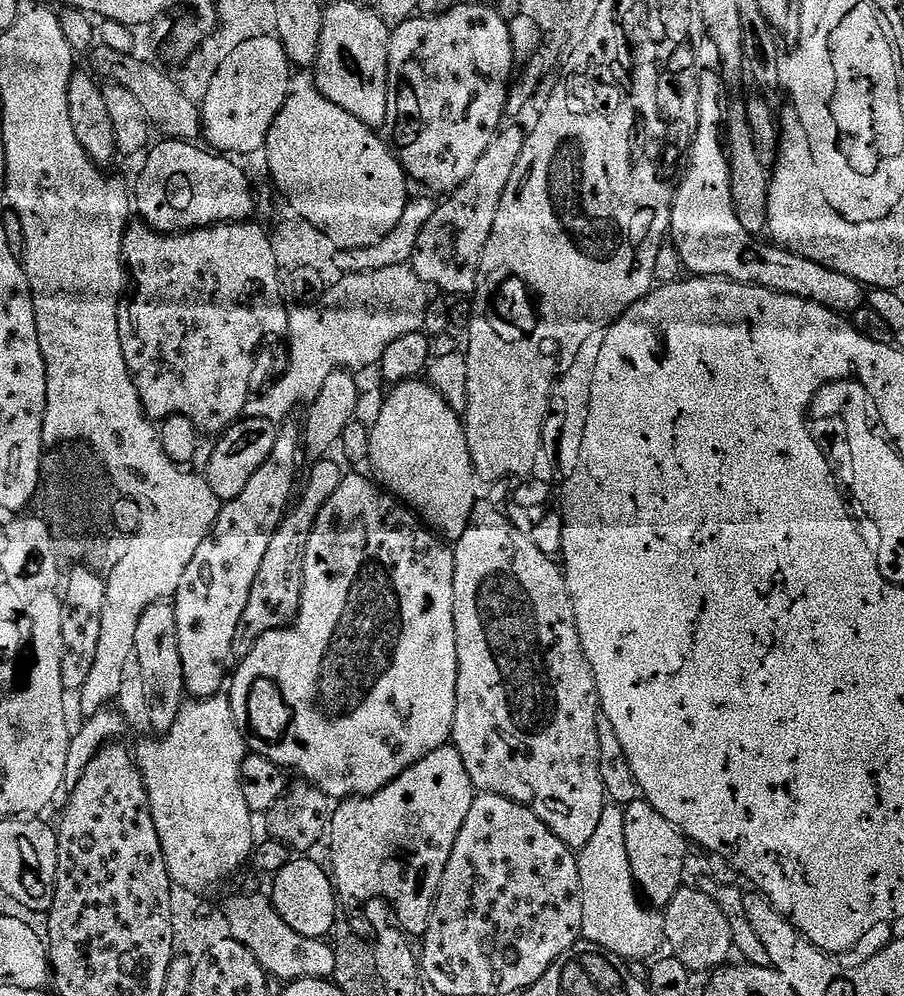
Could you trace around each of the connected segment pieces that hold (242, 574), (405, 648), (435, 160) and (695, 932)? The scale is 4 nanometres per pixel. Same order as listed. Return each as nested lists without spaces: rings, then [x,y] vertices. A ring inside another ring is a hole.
[[[292,422],[281,423],[270,458],[258,466],[254,478],[246,482],[246,490],[221,507],[210,534],[202,546],[198,546],[190,566],[186,566],[186,574],[182,574],[182,582],[178,582],[174,607],[184,691],[197,701],[209,700],[223,689],[220,688],[223,684],[225,687],[228,660],[233,659],[234,630],[238,622],[242,622],[242,610],[246,610],[246,601],[250,599],[250,590],[254,578],[258,578],[270,538],[274,538],[284,520],[297,487],[296,455],[299,452],[302,452],[301,429],[297,425],[295,428]]]
[[[345,475],[344,481],[338,486],[338,490],[334,490],[330,502],[322,506],[314,522],[310,542],[306,542],[304,551],[301,604],[294,623],[266,633],[252,647],[250,654],[237,663],[240,665],[237,666],[236,673],[234,668],[230,676],[234,722],[244,735],[247,751],[269,759],[289,773],[297,772],[297,777],[303,778],[336,802],[354,796],[374,795],[394,782],[394,778],[398,778],[410,766],[414,766],[414,762],[449,743],[456,713],[458,646],[454,630],[454,551],[435,532],[425,527],[411,508],[401,504],[395,496],[385,492],[379,484],[365,476]]]
[[[458,2],[446,14],[441,16],[417,15],[411,20],[402,21],[401,24],[397,24],[391,29],[388,37],[388,105],[382,132],[386,137],[388,147],[392,149],[396,159],[400,161],[400,165],[404,167],[409,181],[417,180],[418,183],[425,184],[429,188],[427,191],[432,194],[437,194],[436,192],[451,194],[455,192],[457,186],[466,182],[466,178],[470,178],[470,170],[474,170],[474,166],[478,166],[478,158],[482,158],[482,154],[486,154],[486,146],[490,146],[490,142],[502,127],[509,85],[514,76],[512,64],[514,64],[514,57],[509,21],[505,18],[503,20],[494,9],[487,8],[484,4]]]
[[[681,886],[664,909],[665,945],[694,974],[709,973],[723,967],[734,950],[730,924],[718,904],[696,886]]]

